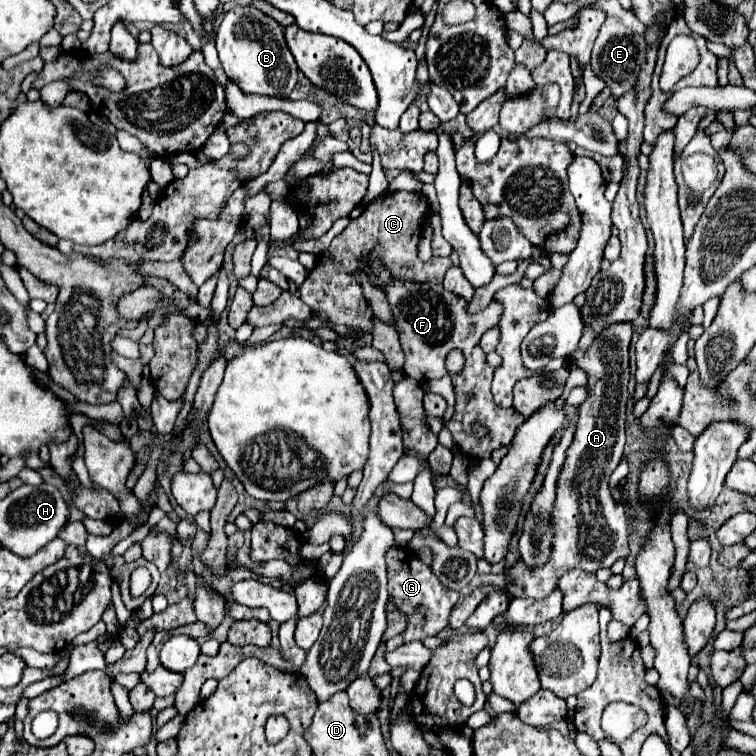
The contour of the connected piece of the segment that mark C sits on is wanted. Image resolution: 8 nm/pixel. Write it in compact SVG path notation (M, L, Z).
M398 192L398 194L384 194L370 202L364 212L350 220L348 228L332 240L330 248L318 256L316 268L306 276L300 286L300 298L304 304L310 306L312 312L324 312L328 322L332 324L348 324L358 326L364 332L372 330L372 308L362 294L360 282L352 276L354 270L366 270L364 256L370 254L376 242L382 244L382 258L384 264L392 270L394 278L398 280L412 280L412 282L432 282L442 284L446 270L452 266L450 258L432 258L430 262L420 262L416 256L416 248L422 236L422 214L428 212L428 200L424 204L424 196L414 192Z

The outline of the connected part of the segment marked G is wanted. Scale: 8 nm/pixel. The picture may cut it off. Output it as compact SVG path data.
M394 548L386 554L386 566L388 566L388 594L390 602L400 606L408 614L408 626L404 634L394 636L386 642L388 650L396 650L398 646L412 642L412 640L424 640L430 636L436 636L442 628L448 626L448 614L452 612L454 604L458 602L460 594L456 590L446 588L438 582L436 574L430 566L426 566L418 556L414 556L406 548Z

